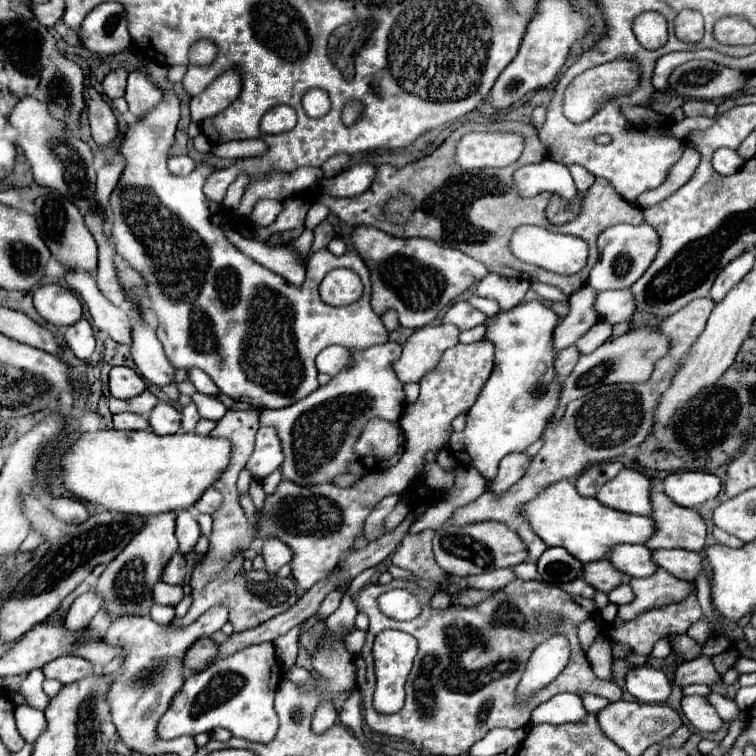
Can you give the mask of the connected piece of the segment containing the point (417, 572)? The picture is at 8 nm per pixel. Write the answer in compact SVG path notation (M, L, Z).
M431 529L417 533L417 535L405 535L401 545L393 553L395 565L409 569L415 577L425 577L425 579L437 583L445 575L445 571L439 569L433 559L431 539L433 539Z

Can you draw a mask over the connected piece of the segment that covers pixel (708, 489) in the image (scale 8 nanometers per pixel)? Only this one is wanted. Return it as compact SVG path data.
M679 471L665 477L663 491L681 507L699 507L719 495L721 481L705 471Z

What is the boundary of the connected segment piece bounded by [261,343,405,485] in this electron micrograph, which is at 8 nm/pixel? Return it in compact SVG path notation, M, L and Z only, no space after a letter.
M399 343L373 345L369 349L349 349L353 361L343 367L337 377L319 387L309 397L283 407L261 411L261 425L271 425L279 431L285 461L283 477L301 485L331 483L335 475L347 473L347 465L355 461L353 443L357 441L363 425L371 417L397 421L405 407L403 383L391 369L391 361L401 355Z

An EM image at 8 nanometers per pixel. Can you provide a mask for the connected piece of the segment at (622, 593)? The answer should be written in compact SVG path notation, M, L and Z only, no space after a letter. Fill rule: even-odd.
M625 583L625 585L621 585L621 589L613 589L613 593L609 593L609 601L615 605L625 605L625 603L633 601L631 587Z

